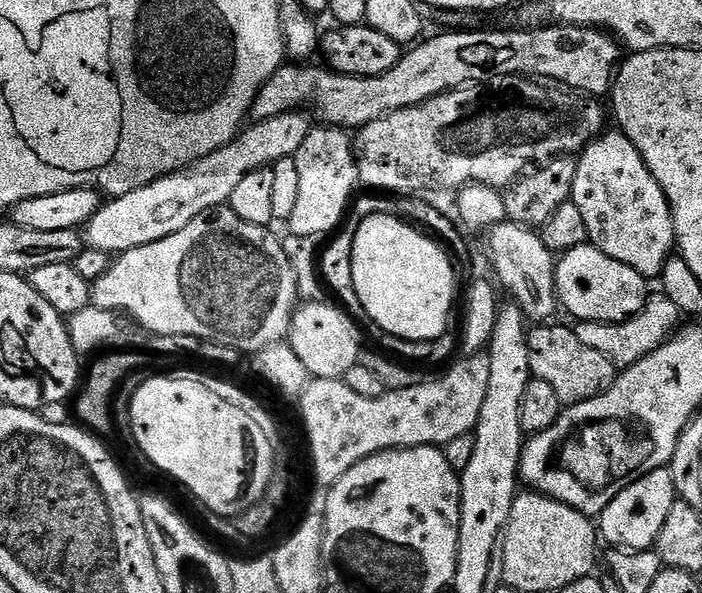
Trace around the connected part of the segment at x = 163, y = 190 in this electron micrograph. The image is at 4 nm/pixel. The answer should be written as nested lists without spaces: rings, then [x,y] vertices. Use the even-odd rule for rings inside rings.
[[[303,111],[284,112],[278,118],[249,123],[235,140],[214,150],[214,154],[206,154],[206,158],[195,160],[187,168],[179,168],[138,190],[130,190],[130,194],[114,196],[101,203],[94,218],[82,228],[83,243],[94,250],[119,254],[178,234],[178,230],[194,222],[198,214],[225,207],[230,194],[234,194],[246,174],[259,168],[271,168],[282,158],[295,156],[313,126],[313,121]]]

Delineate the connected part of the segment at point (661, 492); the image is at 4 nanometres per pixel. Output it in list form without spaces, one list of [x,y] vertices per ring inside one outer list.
[[[667,466],[654,470],[650,474],[640,476],[630,486],[626,486],[606,506],[606,510],[598,517],[598,536],[605,545],[614,548],[627,548],[629,552],[646,552],[655,545],[658,538],[658,530],[662,530],[666,523],[666,517],[670,515],[670,506],[678,503],[678,497],[674,490],[674,478],[670,478],[670,470]]]

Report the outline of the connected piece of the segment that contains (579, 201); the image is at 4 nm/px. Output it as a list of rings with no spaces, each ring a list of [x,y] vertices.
[[[619,130],[605,131],[591,140],[576,160],[576,173],[574,174],[574,190],[570,203],[578,206],[582,218],[586,221],[588,239],[602,254],[614,258],[618,262],[626,262],[638,274],[646,278],[659,277],[660,271],[666,266],[669,256],[676,248],[676,235],[674,234],[674,218],[670,214],[670,206],[662,188],[634,146],[630,138]]]

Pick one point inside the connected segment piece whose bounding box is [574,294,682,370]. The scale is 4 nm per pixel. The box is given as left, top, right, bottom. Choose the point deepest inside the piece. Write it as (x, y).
(625, 344)

